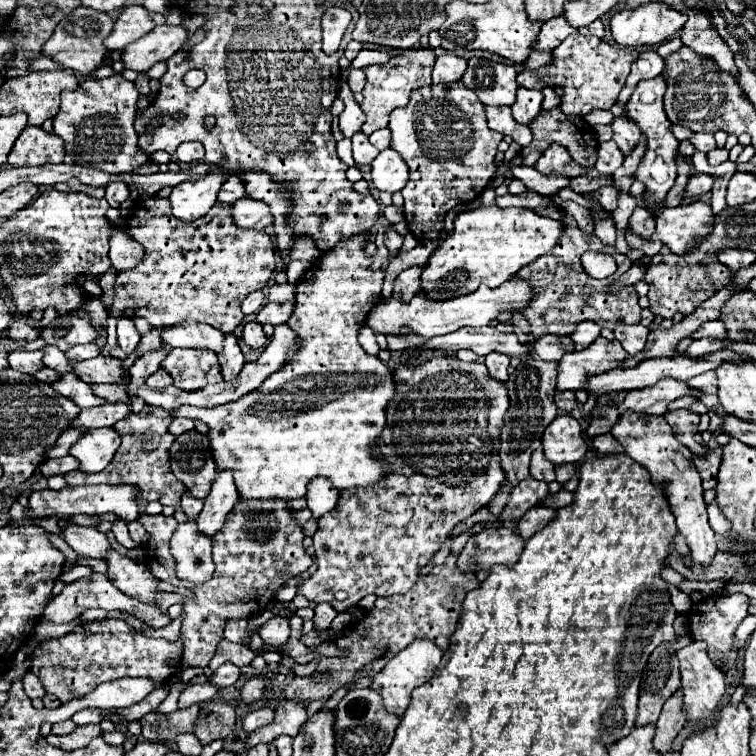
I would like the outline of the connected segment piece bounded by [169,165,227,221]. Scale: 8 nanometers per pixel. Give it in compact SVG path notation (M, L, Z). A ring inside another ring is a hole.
M215 165L213 173L175 185L169 195L169 201L173 205L173 215L185 221L193 221L205 215L215 205L217 193L225 183L225 179L227 175L223 173L223 167Z

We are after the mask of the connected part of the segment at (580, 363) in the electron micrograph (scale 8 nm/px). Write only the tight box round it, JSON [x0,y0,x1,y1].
[557,337,627,391]

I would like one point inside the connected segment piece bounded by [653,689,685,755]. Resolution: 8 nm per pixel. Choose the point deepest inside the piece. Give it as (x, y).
(671, 721)

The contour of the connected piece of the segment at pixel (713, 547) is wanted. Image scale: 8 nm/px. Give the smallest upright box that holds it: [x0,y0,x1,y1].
[611,411,717,569]

